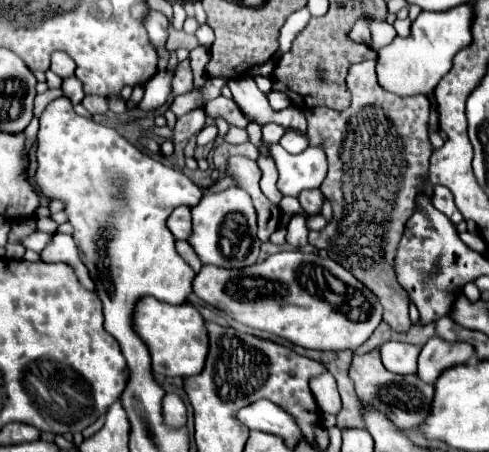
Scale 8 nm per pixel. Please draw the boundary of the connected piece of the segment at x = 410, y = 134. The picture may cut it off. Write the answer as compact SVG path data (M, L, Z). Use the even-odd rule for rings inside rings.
M376 59L362 61L350 67L350 75L346 81L352 93L352 105L346 111L328 111L326 107L314 107L304 111L308 119L306 133L308 141L312 147L320 147L328 159L328 175L322 183L322 191L334 209L332 223L328 223L324 231L310 231L308 241L312 239L310 243L314 247L326 249L330 259L346 267L358 281L362 281L378 297L384 309L384 321L394 331L406 331L410 327L408 319L410 299L406 291L398 287L398 281L394 279L394 267L390 267L390 263L394 261L394 247L398 245L398 235L402 235L402 223L406 223L406 219L414 211L414 195L418 195L418 191L424 189L428 195L432 195L432 187L422 185L428 171L428 159L434 151L426 127L430 101L426 95L414 97L390 95L390 91L386 91L378 83Z

